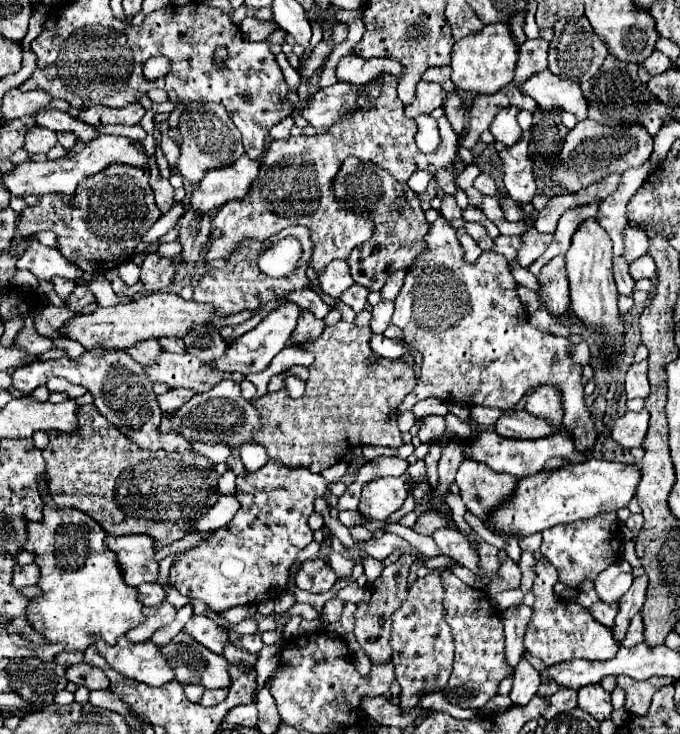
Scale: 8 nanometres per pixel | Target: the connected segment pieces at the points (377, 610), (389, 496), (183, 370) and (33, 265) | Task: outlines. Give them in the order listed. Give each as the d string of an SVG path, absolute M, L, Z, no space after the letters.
M414 553L400 555L400 559L394 561L392 565L388 565L388 567L382 571L382 575L380 575L372 585L366 585L364 599L358 603L354 635L356 635L358 643L362 645L362 651L370 657L372 665L384 665L384 661L390 661L390 657L392 657L392 649L390 649L392 613L394 613L394 611L402 605L402 601L406 599L406 593L408 593L406 577L408 577L410 565L412 565L414 561L416 561L416 555L414 555Z
M418 459L400 477L380 477L362 487L358 513L366 519L386 519L408 499L410 489L426 479L426 463Z
M162 353L154 365L146 365L146 375L152 383L162 381L168 387L188 387L196 393L210 391L224 377L220 369L212 369L212 365L198 361L198 357L186 353Z
M38 239L26 241L26 249L24 249L22 257L18 259L16 267L28 269L36 277L46 279L46 281L50 281L54 275L68 277L72 281L82 277L82 269L76 269L76 265L72 265L68 259L64 259L60 251L42 245Z

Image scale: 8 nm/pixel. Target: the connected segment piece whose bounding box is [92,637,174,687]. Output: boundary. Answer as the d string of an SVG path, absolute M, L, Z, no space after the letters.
M92 637L92 645L106 659L106 663L124 677L146 683L150 687L162 687L174 679L172 669L166 665L166 659L152 641L134 643L126 637L120 637L112 647L98 637Z

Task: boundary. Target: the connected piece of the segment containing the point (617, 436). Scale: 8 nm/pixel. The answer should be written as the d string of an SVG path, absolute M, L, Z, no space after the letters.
M642 409L640 413L626 411L624 417L620 417L614 423L614 429L612 429L614 441L626 449L642 447L642 441L648 431L648 421L650 421L650 413L646 409Z

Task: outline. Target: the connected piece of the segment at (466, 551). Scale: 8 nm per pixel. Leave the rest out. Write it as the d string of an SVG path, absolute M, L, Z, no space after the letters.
M436 529L432 539L436 541L436 545L440 547L442 555L456 559L460 565L468 567L474 573L480 573L480 555L478 549L472 549L472 543L468 541L468 537L464 533L460 533L458 529Z

